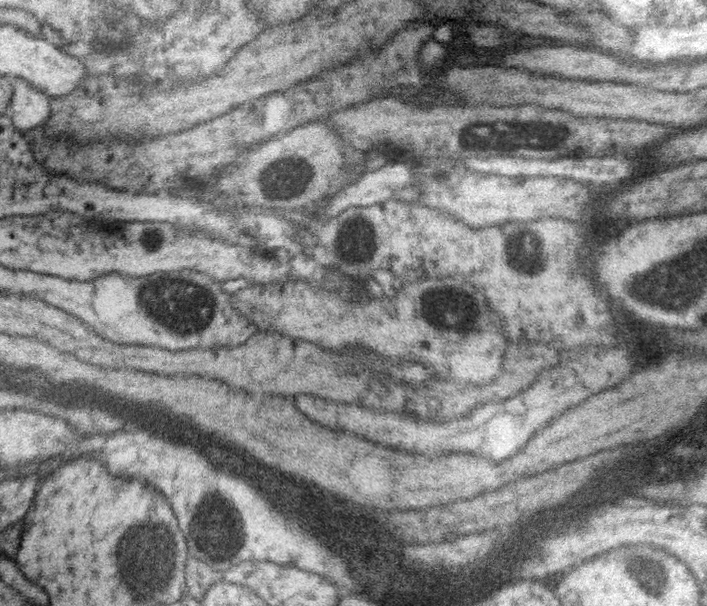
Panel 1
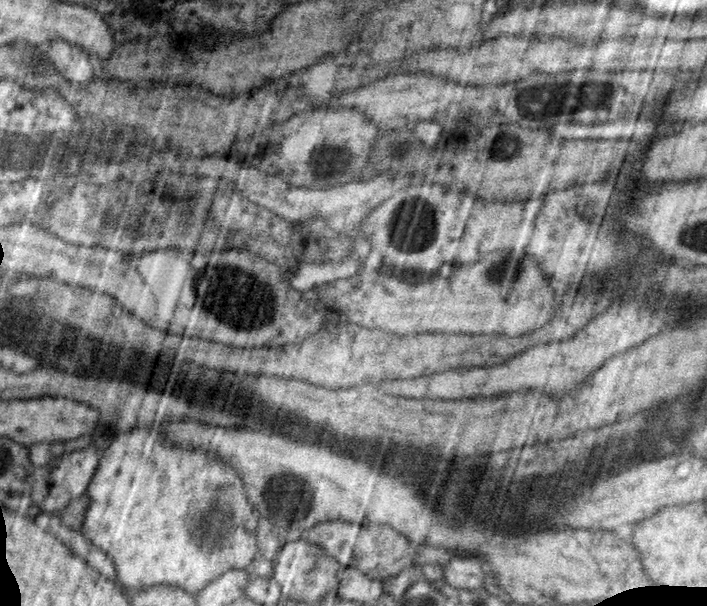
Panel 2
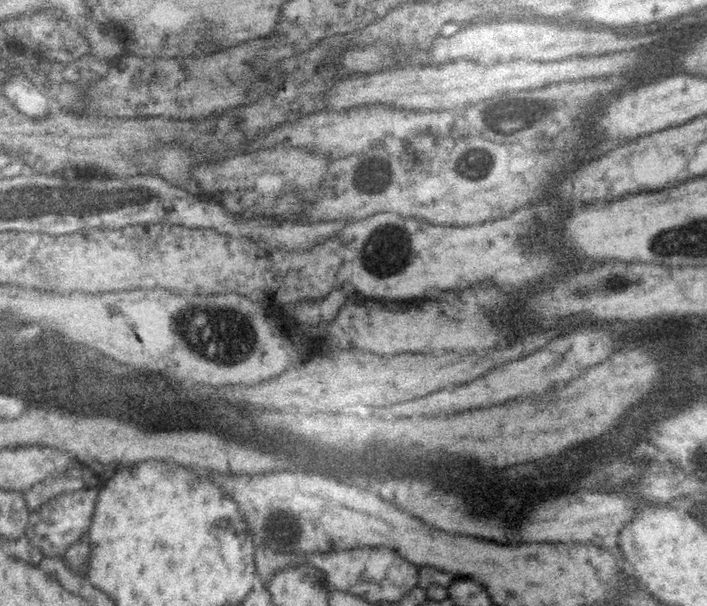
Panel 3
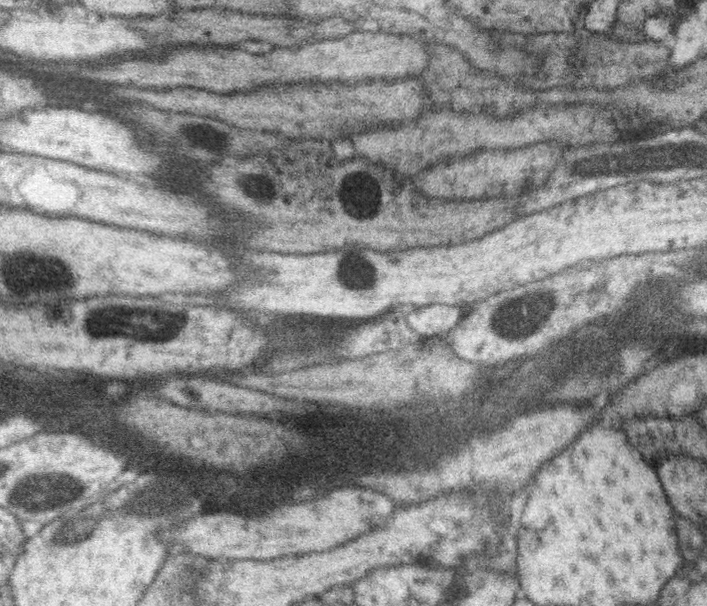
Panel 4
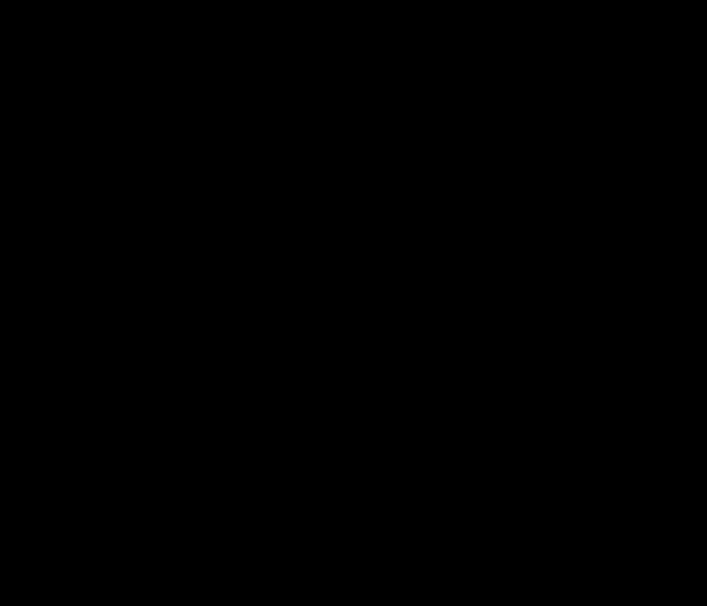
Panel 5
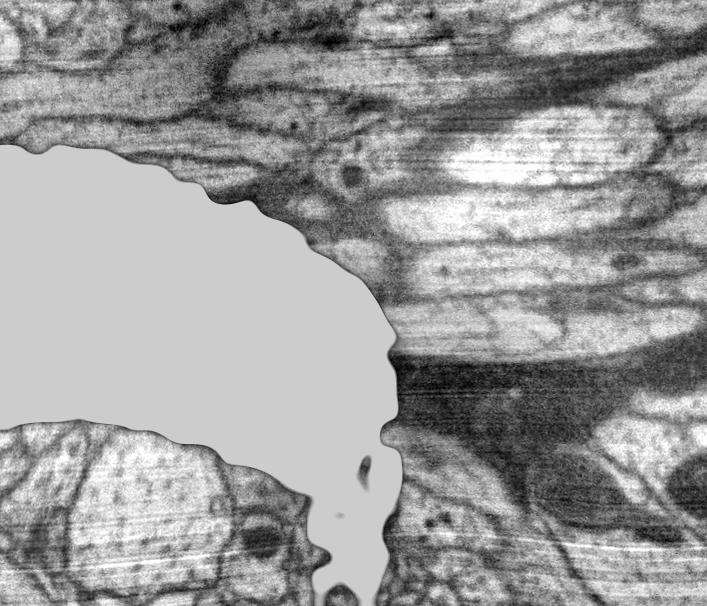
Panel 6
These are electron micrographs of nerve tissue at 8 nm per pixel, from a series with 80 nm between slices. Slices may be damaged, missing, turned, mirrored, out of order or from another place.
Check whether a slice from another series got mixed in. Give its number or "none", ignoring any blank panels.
none

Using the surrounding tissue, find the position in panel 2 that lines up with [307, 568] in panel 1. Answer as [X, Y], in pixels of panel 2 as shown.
[377, 523]

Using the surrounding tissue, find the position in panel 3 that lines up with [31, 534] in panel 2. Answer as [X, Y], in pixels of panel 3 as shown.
[26, 585]

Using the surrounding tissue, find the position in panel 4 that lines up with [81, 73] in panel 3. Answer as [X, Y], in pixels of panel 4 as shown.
[628, 39]

